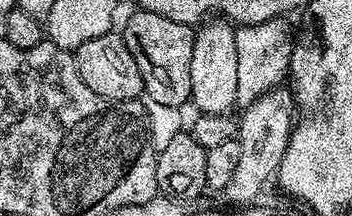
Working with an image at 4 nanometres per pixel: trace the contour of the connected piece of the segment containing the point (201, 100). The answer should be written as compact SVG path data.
M208 20L195 31L195 35L194 56L190 56L191 105L196 105L201 115L227 115L236 106L238 92L236 30L227 20Z

